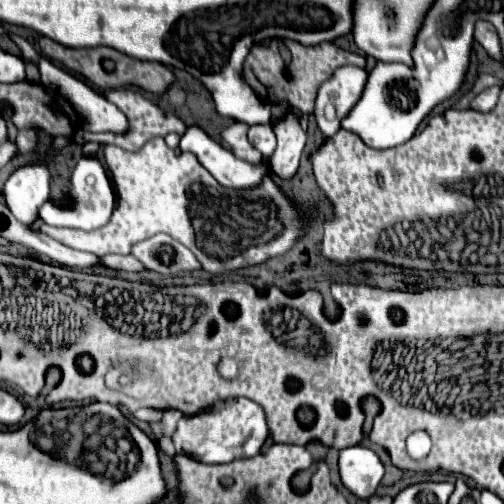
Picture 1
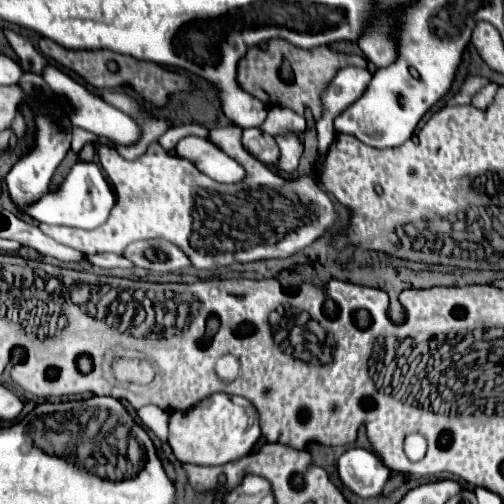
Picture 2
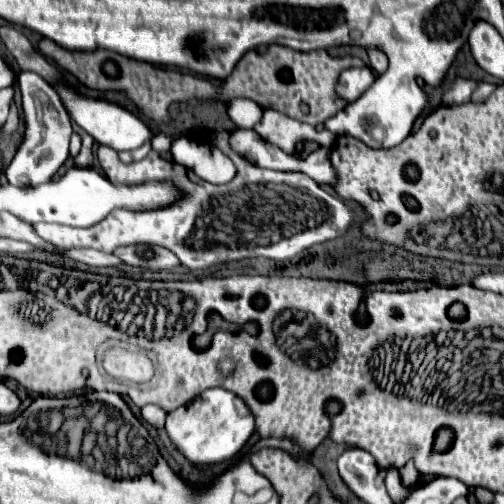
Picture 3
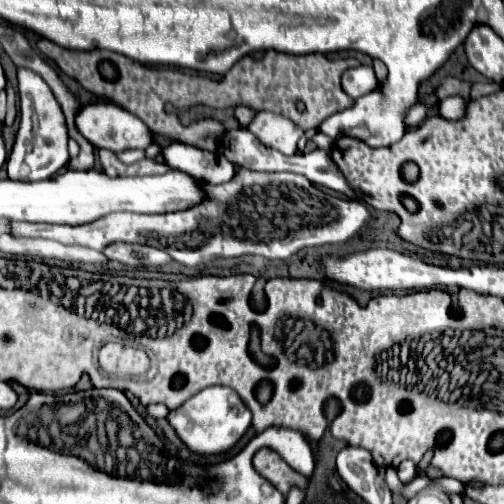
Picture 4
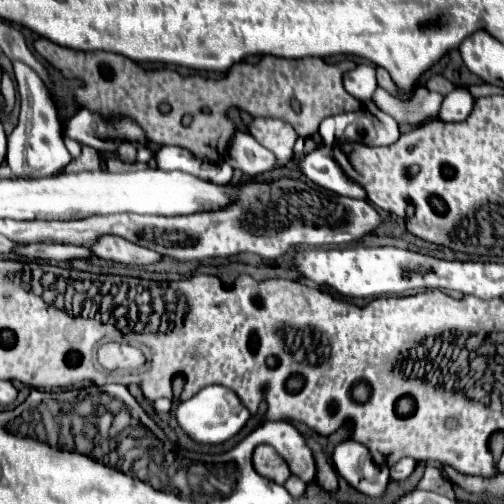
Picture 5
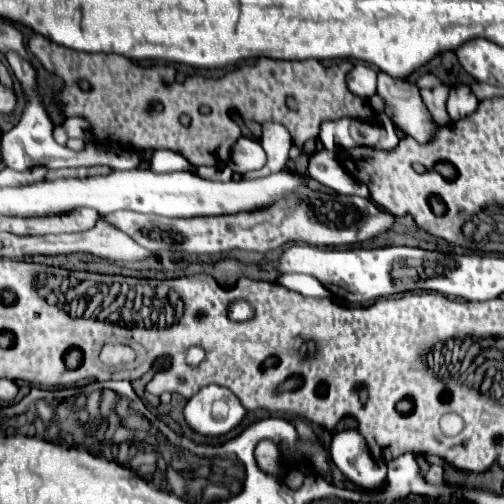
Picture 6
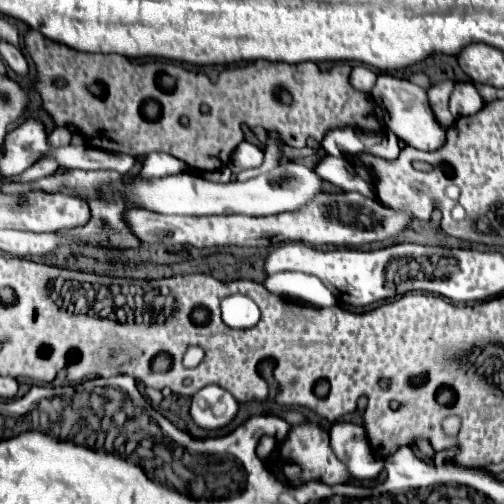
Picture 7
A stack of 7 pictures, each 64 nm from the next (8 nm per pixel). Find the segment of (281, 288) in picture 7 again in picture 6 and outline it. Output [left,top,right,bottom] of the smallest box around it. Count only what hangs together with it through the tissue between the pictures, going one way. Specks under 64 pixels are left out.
[278,274,330,298]

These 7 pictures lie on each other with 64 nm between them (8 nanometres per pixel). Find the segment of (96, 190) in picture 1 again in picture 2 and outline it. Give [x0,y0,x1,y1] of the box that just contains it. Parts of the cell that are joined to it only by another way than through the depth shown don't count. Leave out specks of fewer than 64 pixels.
[26,162,116,230]

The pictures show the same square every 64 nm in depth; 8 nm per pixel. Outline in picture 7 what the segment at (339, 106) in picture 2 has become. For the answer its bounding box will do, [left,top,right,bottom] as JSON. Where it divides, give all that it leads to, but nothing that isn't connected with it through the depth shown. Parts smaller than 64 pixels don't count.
[350,64,376,94]

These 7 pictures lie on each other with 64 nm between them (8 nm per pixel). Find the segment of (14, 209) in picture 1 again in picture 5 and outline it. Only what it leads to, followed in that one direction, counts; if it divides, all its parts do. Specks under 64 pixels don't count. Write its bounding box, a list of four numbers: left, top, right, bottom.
[6,62,72,178]

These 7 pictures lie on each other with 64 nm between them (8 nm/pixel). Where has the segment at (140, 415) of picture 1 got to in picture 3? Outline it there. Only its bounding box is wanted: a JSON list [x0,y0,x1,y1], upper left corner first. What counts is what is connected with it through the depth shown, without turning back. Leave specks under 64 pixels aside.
[142,404,166,430]

